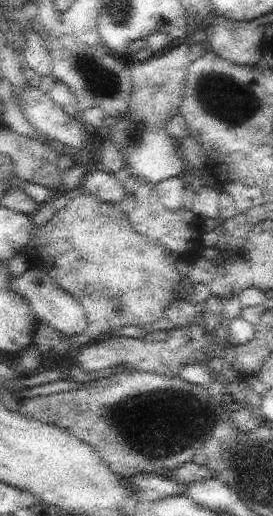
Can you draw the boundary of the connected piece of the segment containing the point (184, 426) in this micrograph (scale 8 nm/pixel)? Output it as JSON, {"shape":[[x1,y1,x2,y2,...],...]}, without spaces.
{"shape":[[121,369,107,379,81,385,75,391,53,393,49,397,23,399,19,401,19,413,25,417,33,417,37,421,45,421,47,425,57,425,61,429,67,429,81,441,95,447,99,455,109,463,109,467,123,479,131,479,143,473,169,477,173,471,189,463,193,455,203,451,203,445,217,423,217,413,215,415,211,413,207,419,207,407,213,401,215,399,209,395,209,389,189,383,177,375,171,377,155,371,147,373,147,371]]}

